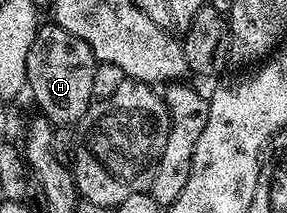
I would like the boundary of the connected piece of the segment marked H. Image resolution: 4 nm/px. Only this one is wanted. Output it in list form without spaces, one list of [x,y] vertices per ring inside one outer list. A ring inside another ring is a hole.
[[[54,21],[43,22],[32,41],[27,57],[26,86],[28,95],[34,98],[41,114],[55,128],[70,127],[87,118],[92,100],[93,77],[96,60],[92,49],[80,37],[73,36],[67,29]]]

